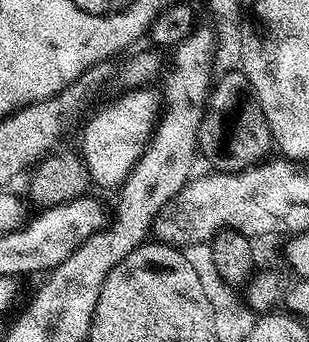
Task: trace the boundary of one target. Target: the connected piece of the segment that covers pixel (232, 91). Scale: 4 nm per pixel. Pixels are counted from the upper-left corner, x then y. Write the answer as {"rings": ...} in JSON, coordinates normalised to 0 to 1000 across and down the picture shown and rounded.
{"rings":[[[761,208],[731,213],[689,243],[634,406],[644,442],[686,465],[683,488],[718,503],[777,503],[864,471],[867,442],[887,433],[861,333],[848,333],[848,310],[828,295],[809,240],[786,208]]]}

